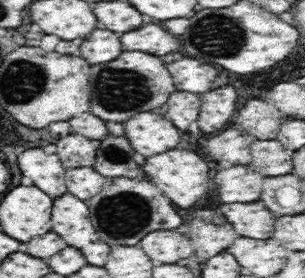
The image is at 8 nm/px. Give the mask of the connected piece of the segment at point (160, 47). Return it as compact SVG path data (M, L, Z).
M144 25L136 31L128 31L122 35L124 51L148 51L152 55L168 55L178 51L178 39L164 31L160 25Z

